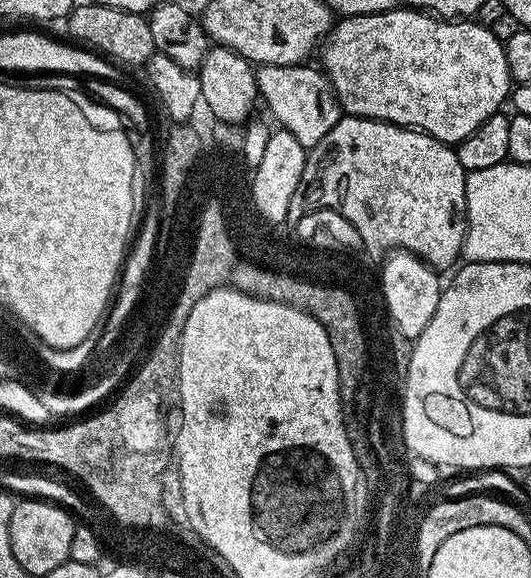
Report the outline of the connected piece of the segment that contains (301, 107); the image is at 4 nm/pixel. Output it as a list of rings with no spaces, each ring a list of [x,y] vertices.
[[[269,65],[260,66],[255,72],[262,102],[267,102],[267,107],[271,110],[270,118],[282,130],[293,133],[297,141],[301,141],[301,145],[308,149],[316,147],[321,137],[328,135],[341,118],[339,98],[335,96],[331,82],[318,66],[311,66]]]

